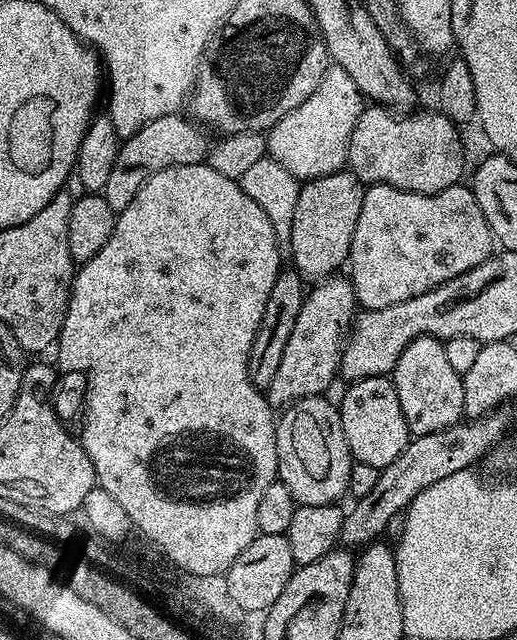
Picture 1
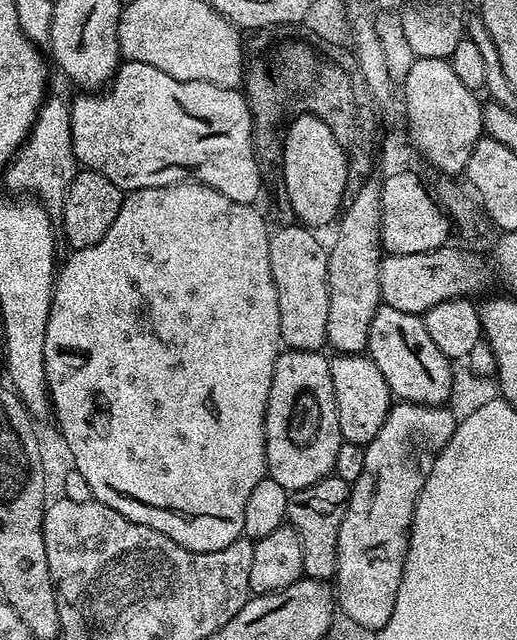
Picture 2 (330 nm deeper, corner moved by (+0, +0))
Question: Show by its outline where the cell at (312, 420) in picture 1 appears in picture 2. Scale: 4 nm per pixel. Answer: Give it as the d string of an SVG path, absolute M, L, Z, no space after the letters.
M281 351L276 360L274 374L270 382L270 398L266 406L266 462L267 475L287 492L294 493L299 488L310 486L324 479L332 472L334 458L340 445L340 427L336 413L334 382L330 378L330 360L323 351L297 352Z

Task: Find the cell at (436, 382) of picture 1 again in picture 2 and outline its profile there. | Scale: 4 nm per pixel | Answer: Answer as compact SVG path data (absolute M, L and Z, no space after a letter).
M381 306L374 314L374 322L370 322L366 355L382 370L382 378L386 378L386 386L397 401L437 406L449 403L454 364L434 346L420 316Z

